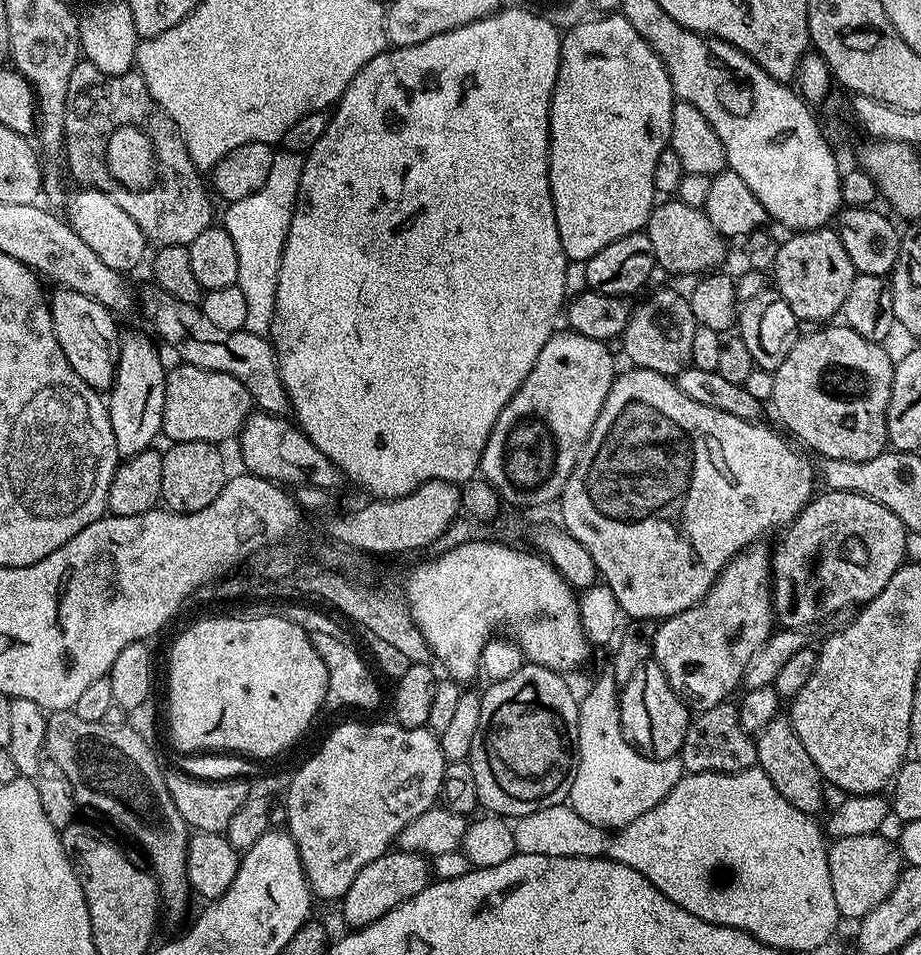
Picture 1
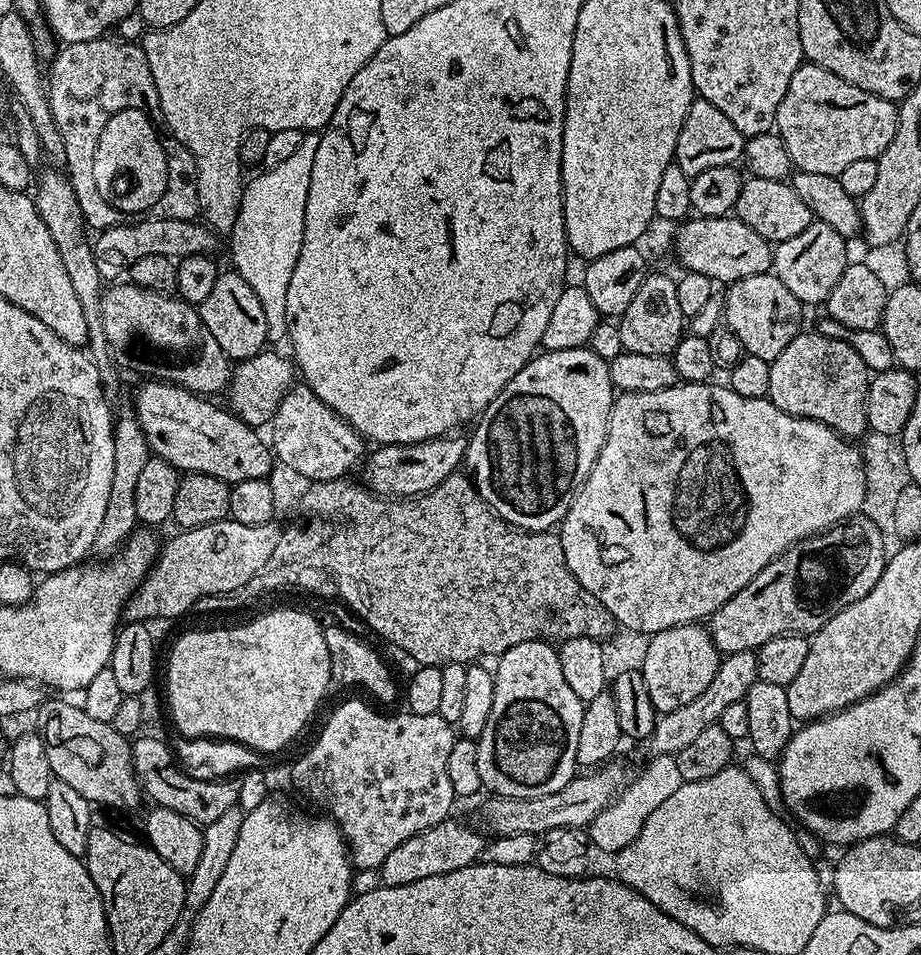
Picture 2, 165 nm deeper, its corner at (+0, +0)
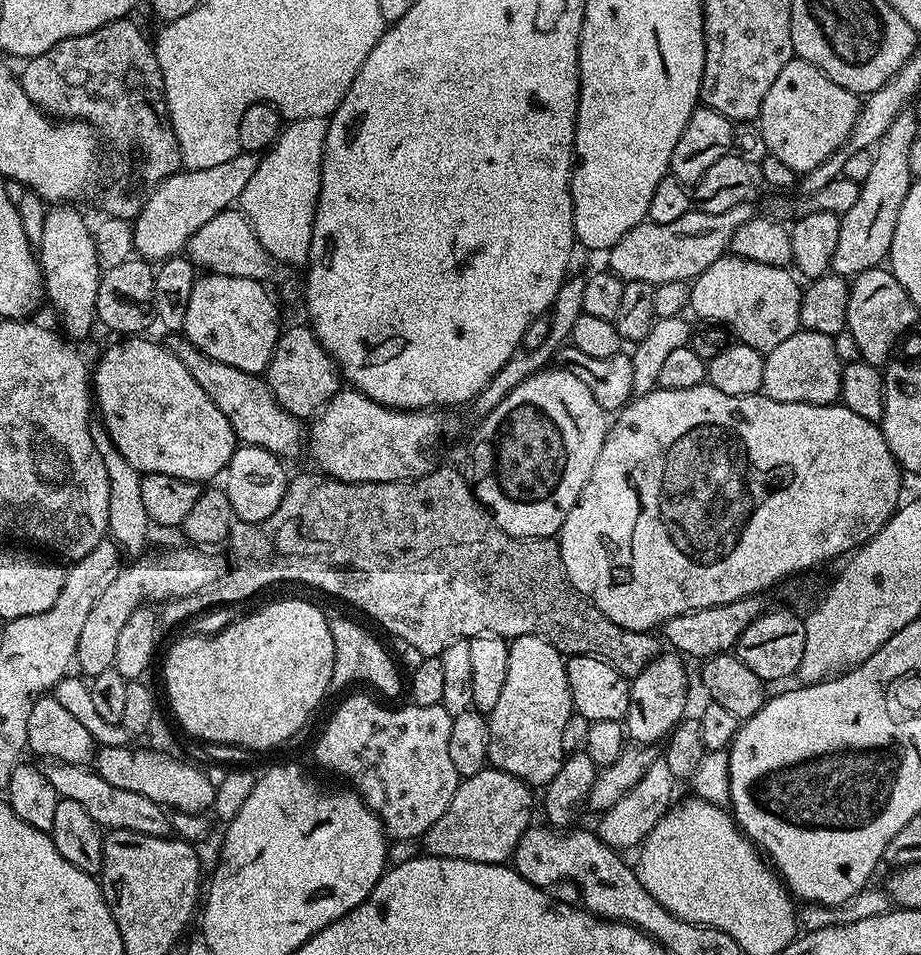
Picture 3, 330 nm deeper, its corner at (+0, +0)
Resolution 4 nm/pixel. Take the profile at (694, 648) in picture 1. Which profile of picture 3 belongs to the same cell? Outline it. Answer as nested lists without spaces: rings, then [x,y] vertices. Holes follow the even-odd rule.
[[[669,653],[653,657],[651,663],[639,675],[633,677],[629,685],[628,710],[624,719],[624,729],[633,743],[650,746],[660,738],[665,739],[685,715],[684,708],[688,692],[686,670],[682,664],[683,659],[675,653]]]

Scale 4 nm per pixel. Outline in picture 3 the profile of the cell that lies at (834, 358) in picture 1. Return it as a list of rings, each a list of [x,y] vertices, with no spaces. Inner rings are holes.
[[[801,330],[764,358],[763,395],[778,402],[795,404],[834,404],[840,400],[842,359],[836,353],[837,341],[826,334]]]

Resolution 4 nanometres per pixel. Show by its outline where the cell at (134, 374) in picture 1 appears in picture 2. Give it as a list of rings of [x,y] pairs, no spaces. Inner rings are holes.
[[[131,407],[124,408],[115,417],[112,425],[114,434],[114,479],[110,481],[110,499],[106,501],[106,515],[102,518],[102,527],[98,530],[98,538],[94,538],[92,552],[100,558],[107,558],[119,549],[128,537],[137,531],[138,521],[134,510],[134,490],[138,486],[138,477],[146,462],[150,459],[148,439],[139,415],[134,414]]]

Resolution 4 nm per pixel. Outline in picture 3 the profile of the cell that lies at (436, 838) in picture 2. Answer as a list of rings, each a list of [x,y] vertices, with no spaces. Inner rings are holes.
[[[485,766],[478,774],[461,779],[446,814],[424,833],[423,851],[430,856],[469,860],[483,864],[502,864],[511,861],[518,846],[518,838],[533,823],[533,789],[516,776],[506,774],[501,768]]]

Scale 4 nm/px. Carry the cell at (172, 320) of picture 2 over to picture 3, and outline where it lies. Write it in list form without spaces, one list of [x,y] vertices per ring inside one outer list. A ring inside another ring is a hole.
[[[180,338],[180,341],[174,344],[174,351],[194,378],[194,382],[198,382],[198,386],[206,390],[214,406],[218,406],[218,410],[226,414],[226,418],[236,431],[236,439],[241,445],[253,444],[270,450],[275,456],[281,458],[298,455],[300,448],[302,452],[301,421],[291,416],[276,401],[274,394],[268,389],[267,379],[261,378],[254,372],[243,372],[234,366],[226,366],[226,362],[218,362],[207,356],[205,352],[199,352],[184,338]]]

